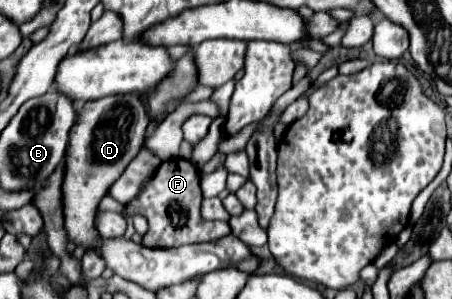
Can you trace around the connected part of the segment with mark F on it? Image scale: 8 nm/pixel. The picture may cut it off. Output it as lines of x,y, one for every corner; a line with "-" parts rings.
171,159
159,165
155,177
149,181
145,191
131,205
127,205
127,213
141,213
147,217
149,231
141,239
141,243
147,247
181,247
189,243
207,243
231,233
231,227
225,221
203,221
199,207
201,187
195,165
185,159

